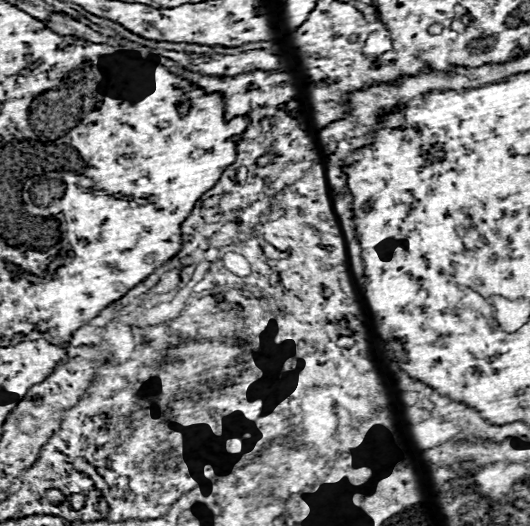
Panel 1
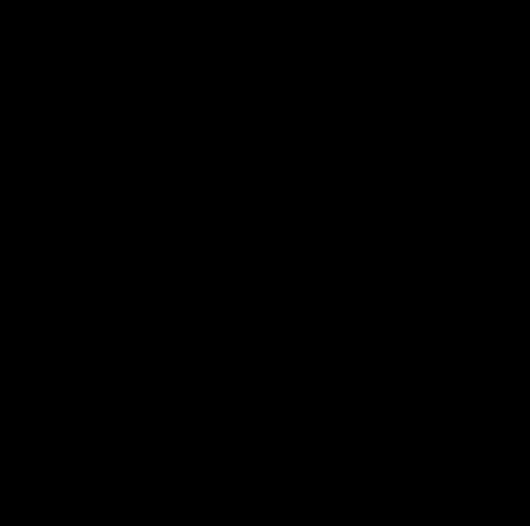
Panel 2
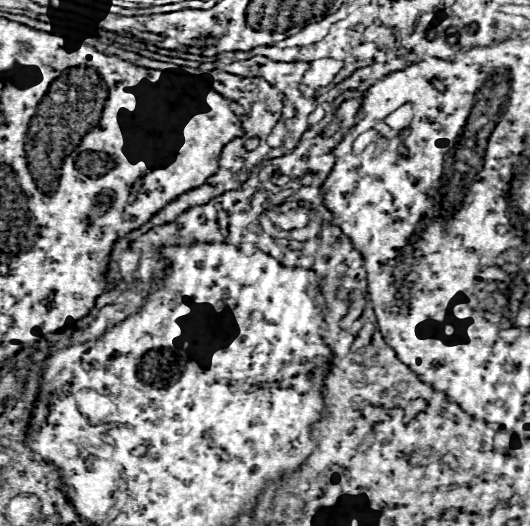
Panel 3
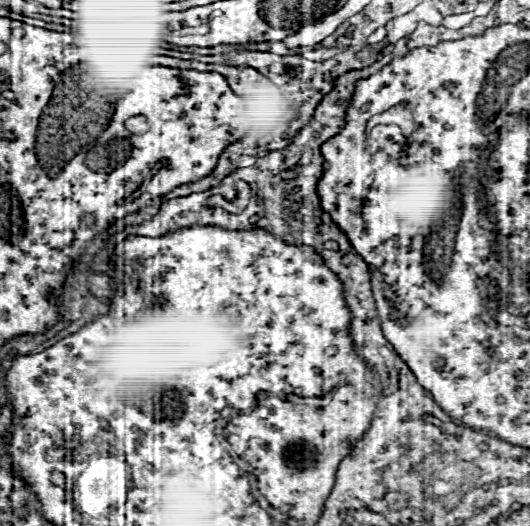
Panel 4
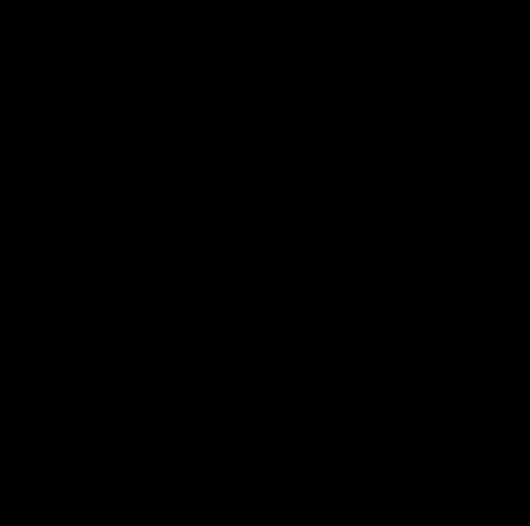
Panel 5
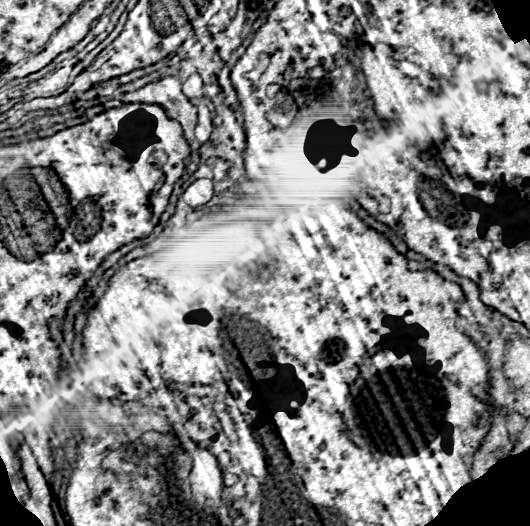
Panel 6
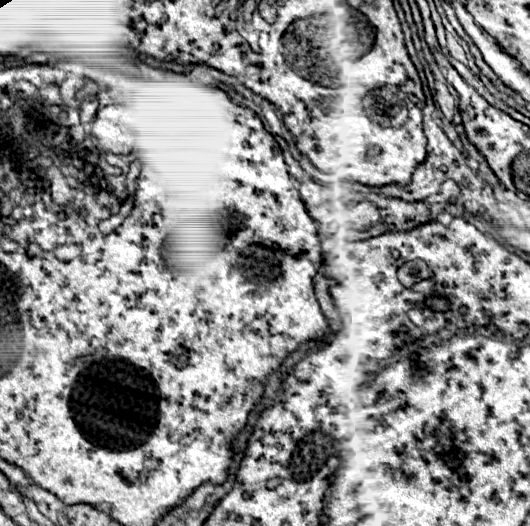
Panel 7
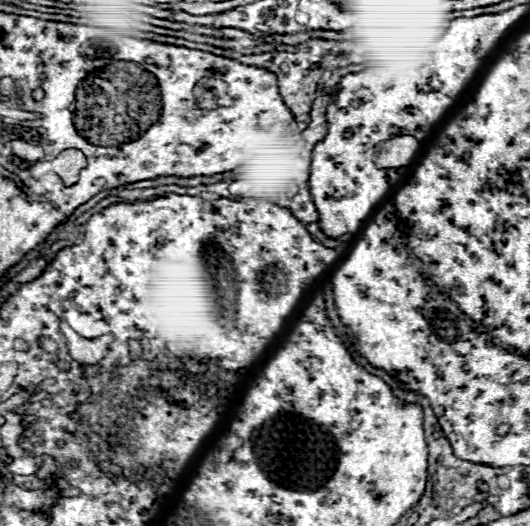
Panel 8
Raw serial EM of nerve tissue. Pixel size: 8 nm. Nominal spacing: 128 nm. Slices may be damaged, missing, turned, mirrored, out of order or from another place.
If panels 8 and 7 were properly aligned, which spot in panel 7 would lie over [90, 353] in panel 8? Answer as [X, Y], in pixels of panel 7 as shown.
[105, 146]

